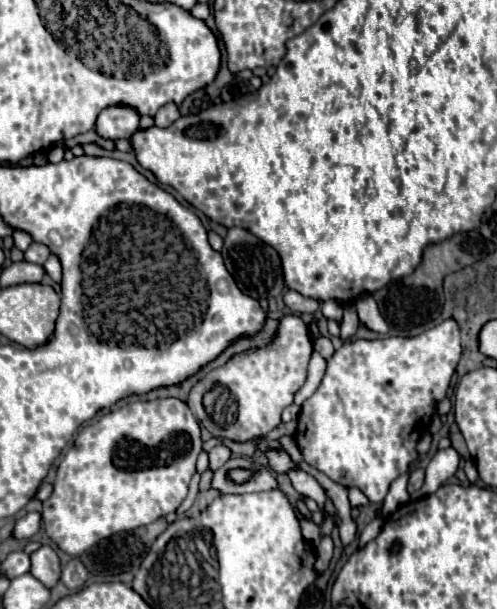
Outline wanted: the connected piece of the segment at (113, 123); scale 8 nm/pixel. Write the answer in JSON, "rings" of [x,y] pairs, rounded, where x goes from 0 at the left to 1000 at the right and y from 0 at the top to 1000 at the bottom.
{"rings":[[[221,172],[201,182],[193,195],[193,215],[217,228],[262,228],[262,218],[278,212],[282,189],[254,172]]]}

